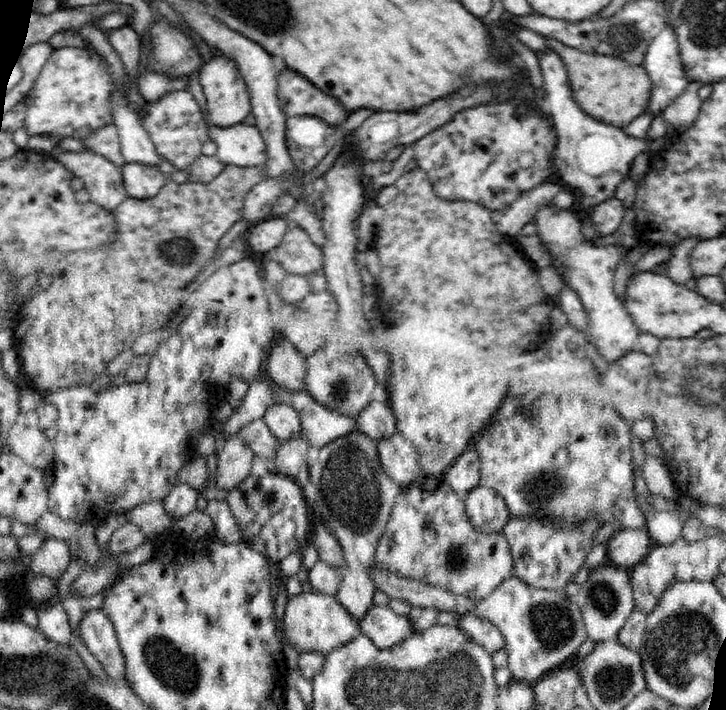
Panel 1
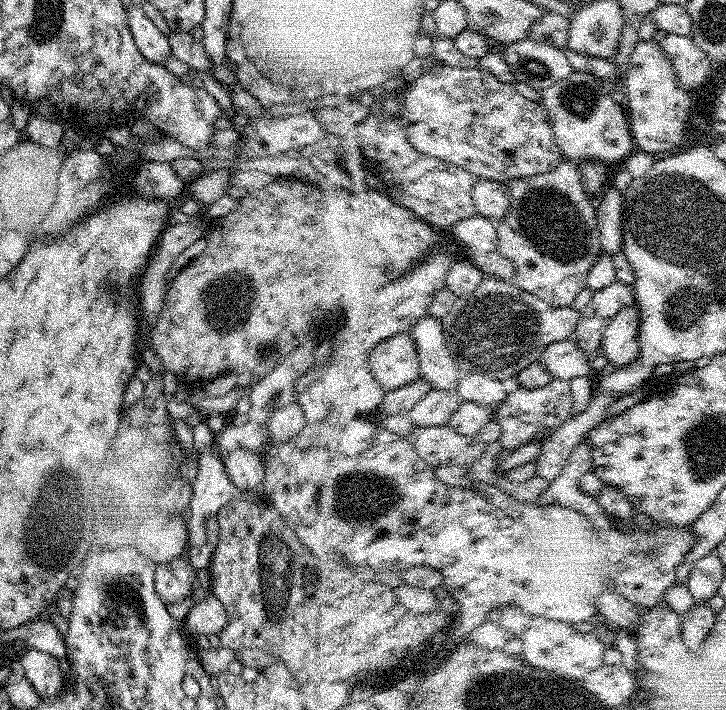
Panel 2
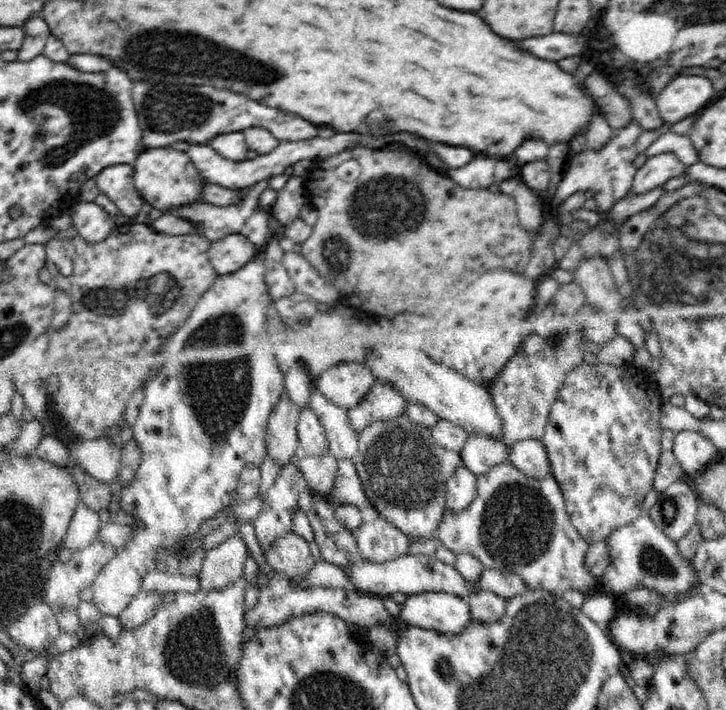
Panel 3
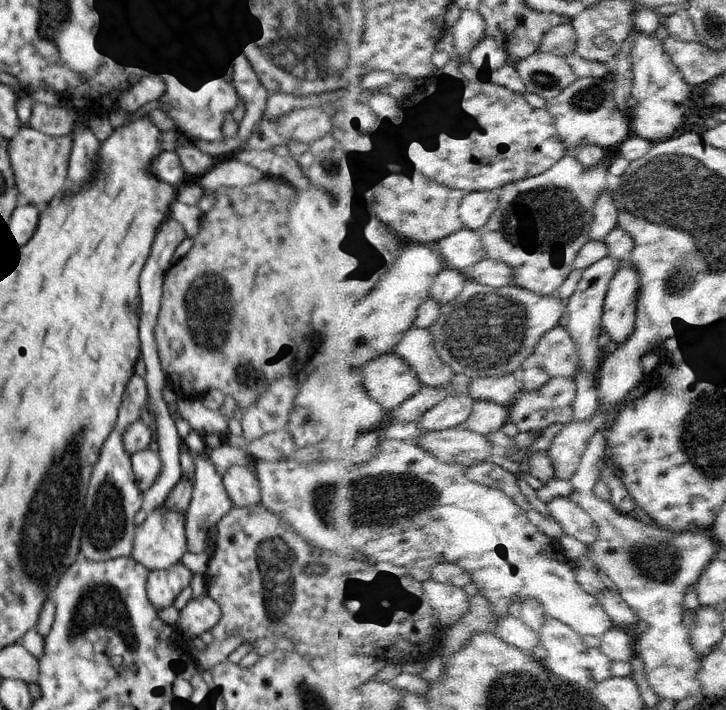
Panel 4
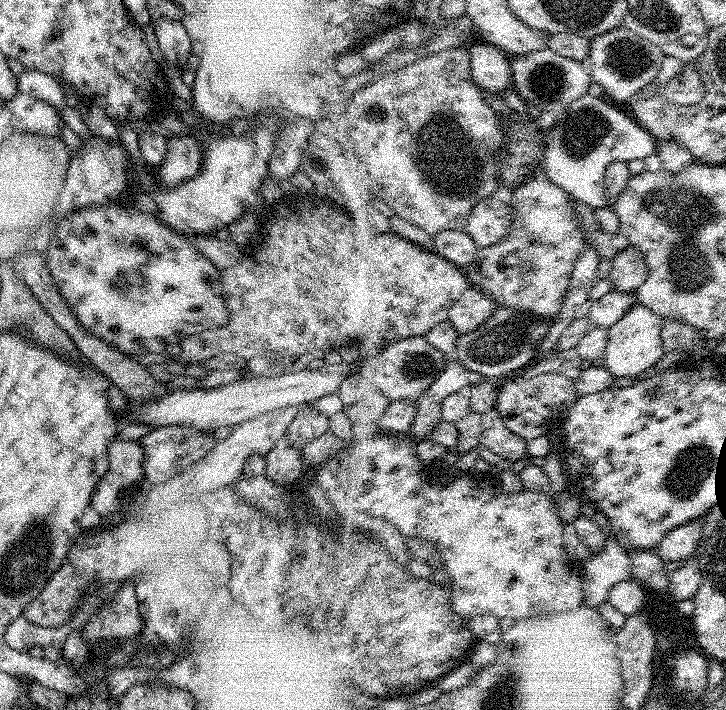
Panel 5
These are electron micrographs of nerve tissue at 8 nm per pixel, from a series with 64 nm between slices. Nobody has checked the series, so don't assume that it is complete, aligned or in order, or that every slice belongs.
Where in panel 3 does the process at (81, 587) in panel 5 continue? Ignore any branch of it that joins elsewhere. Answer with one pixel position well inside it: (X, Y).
(165, 178)

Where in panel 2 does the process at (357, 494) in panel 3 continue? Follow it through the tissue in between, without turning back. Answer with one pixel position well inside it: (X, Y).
(476, 388)

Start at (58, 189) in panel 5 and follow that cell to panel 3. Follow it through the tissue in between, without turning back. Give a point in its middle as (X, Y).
(526, 9)

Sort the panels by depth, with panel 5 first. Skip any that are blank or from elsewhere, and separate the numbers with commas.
5, 1, 2, 4, 3

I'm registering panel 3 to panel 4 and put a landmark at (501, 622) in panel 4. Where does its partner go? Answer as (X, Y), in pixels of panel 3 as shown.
(90, 510)

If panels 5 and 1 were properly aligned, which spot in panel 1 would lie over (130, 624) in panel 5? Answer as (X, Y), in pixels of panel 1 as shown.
(154, 79)

